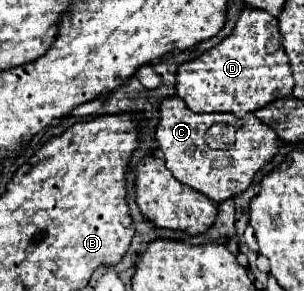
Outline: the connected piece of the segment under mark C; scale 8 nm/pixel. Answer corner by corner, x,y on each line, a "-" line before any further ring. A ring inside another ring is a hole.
179,96
165,98
161,102
159,114
161,120
157,126
157,142
163,150
167,168
179,182
191,186
193,190
199,190
215,204
245,192
253,182
257,170
269,164
279,152
279,136
275,134
275,130
271,130
253,114
247,114
245,118
237,118
235,114
195,114
185,106
185,102
-
213,124
235,126
235,144
225,150
213,150
209,146
203,146
203,136

